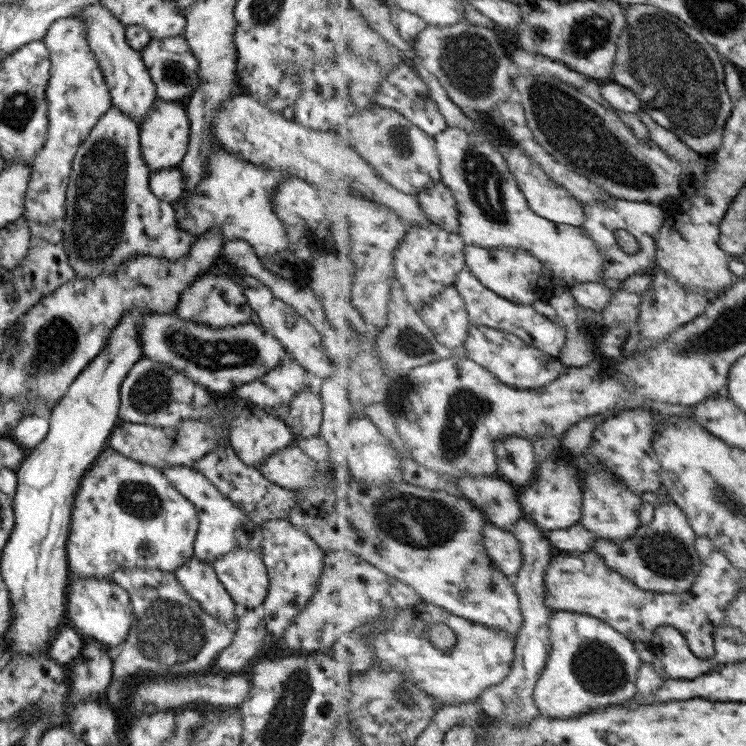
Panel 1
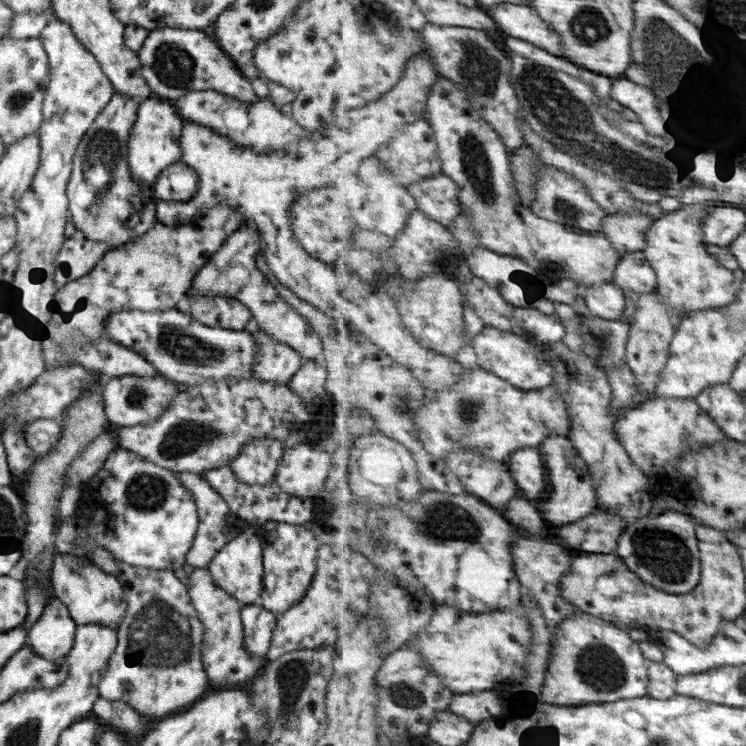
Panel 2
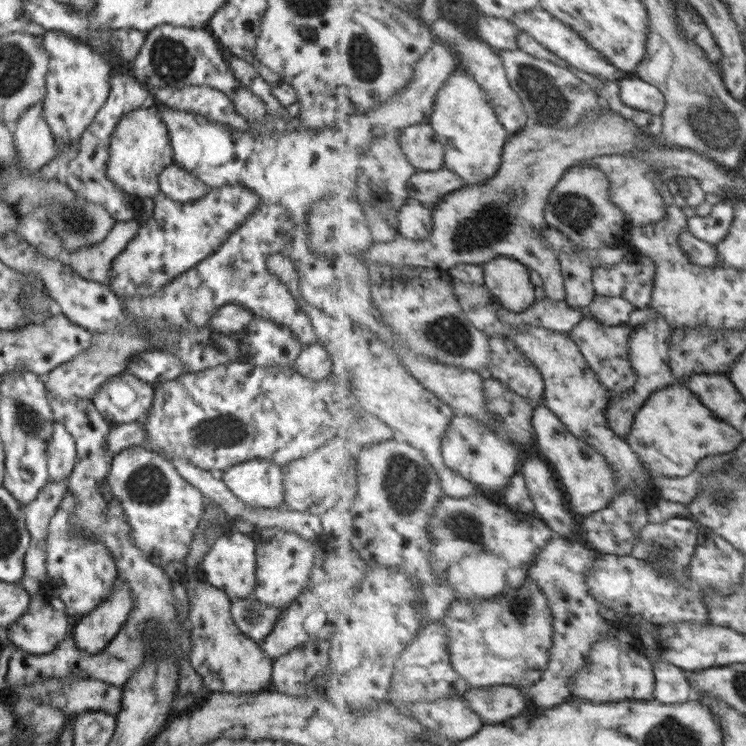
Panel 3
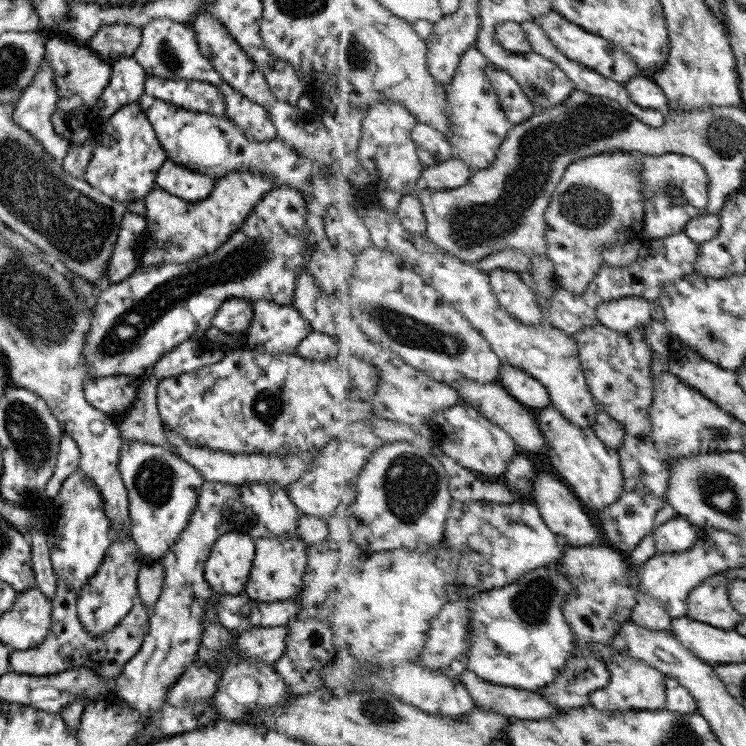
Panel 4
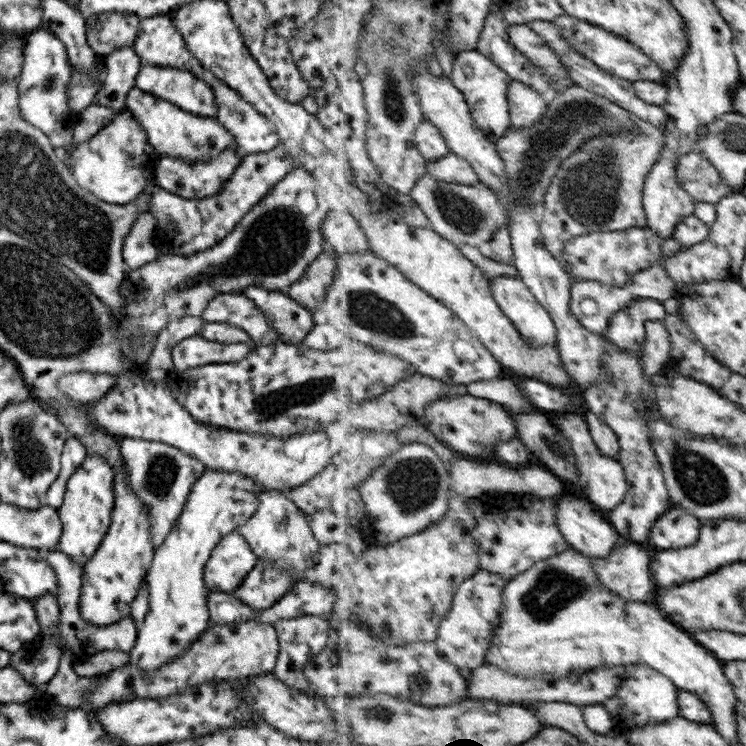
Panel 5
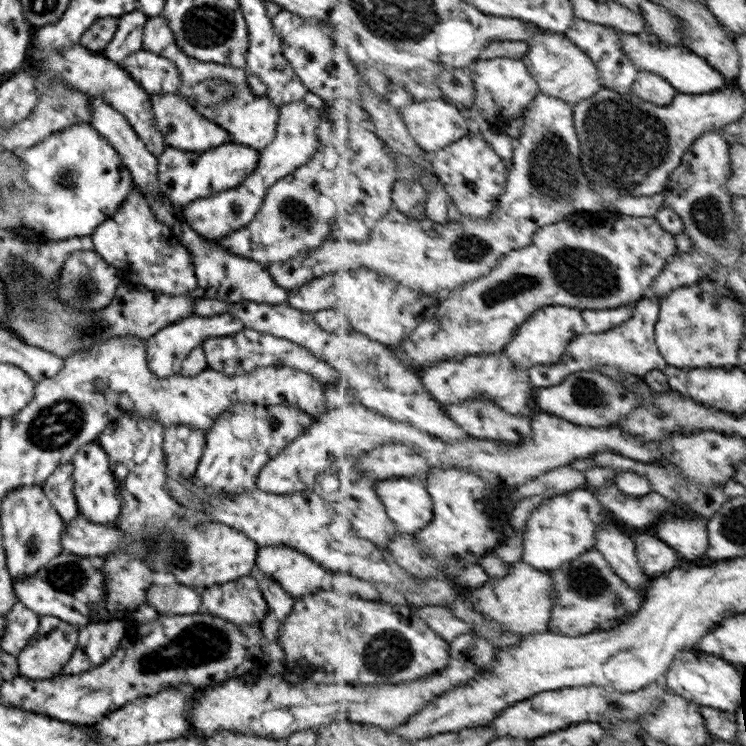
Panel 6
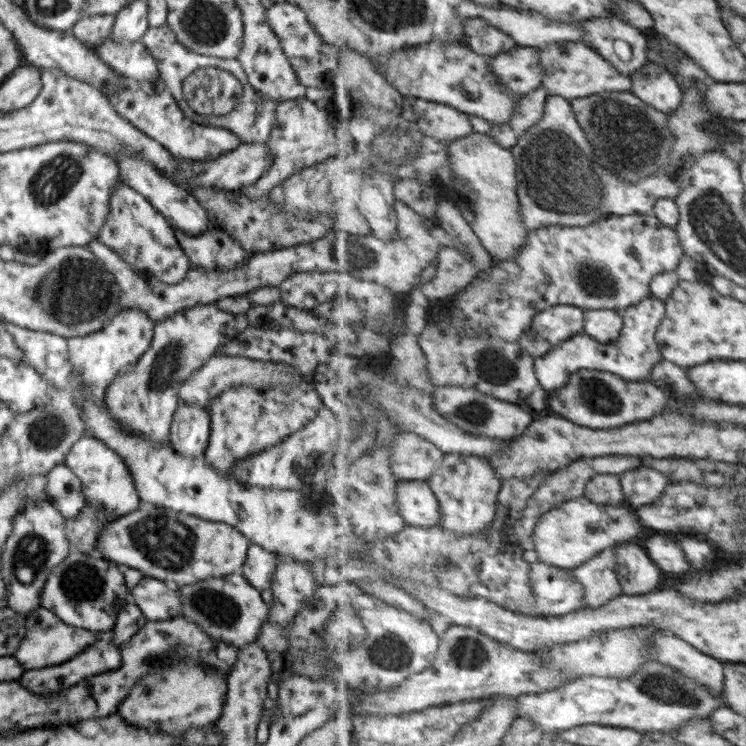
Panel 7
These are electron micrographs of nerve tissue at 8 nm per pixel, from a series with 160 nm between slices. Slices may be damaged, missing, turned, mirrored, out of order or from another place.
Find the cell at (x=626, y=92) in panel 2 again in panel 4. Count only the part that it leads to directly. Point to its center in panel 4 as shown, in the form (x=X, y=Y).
(x=644, y=90)

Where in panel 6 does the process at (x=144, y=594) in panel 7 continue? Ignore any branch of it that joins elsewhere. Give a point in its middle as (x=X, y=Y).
(x=176, y=599)

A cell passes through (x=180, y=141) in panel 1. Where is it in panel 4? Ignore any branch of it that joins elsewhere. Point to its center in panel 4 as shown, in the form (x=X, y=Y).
(x=126, y=154)

